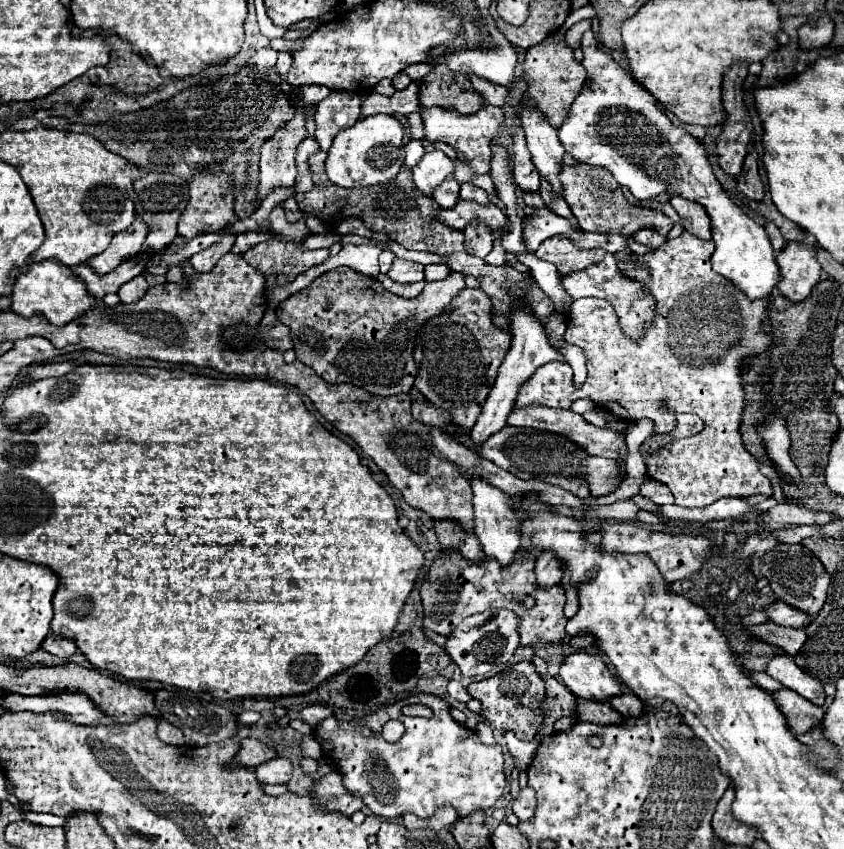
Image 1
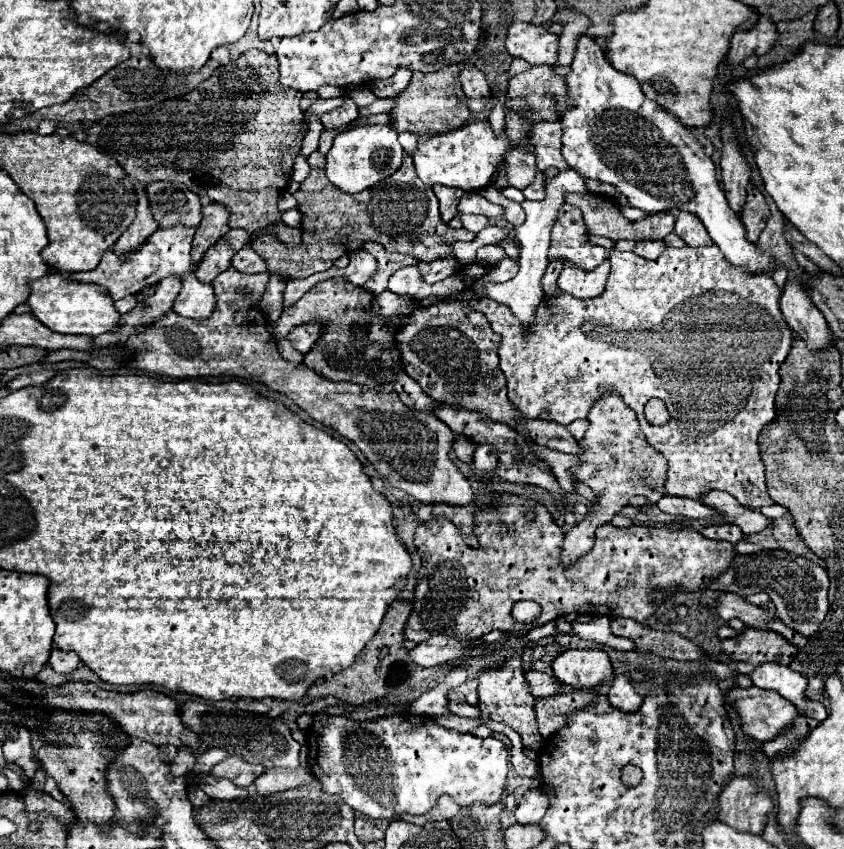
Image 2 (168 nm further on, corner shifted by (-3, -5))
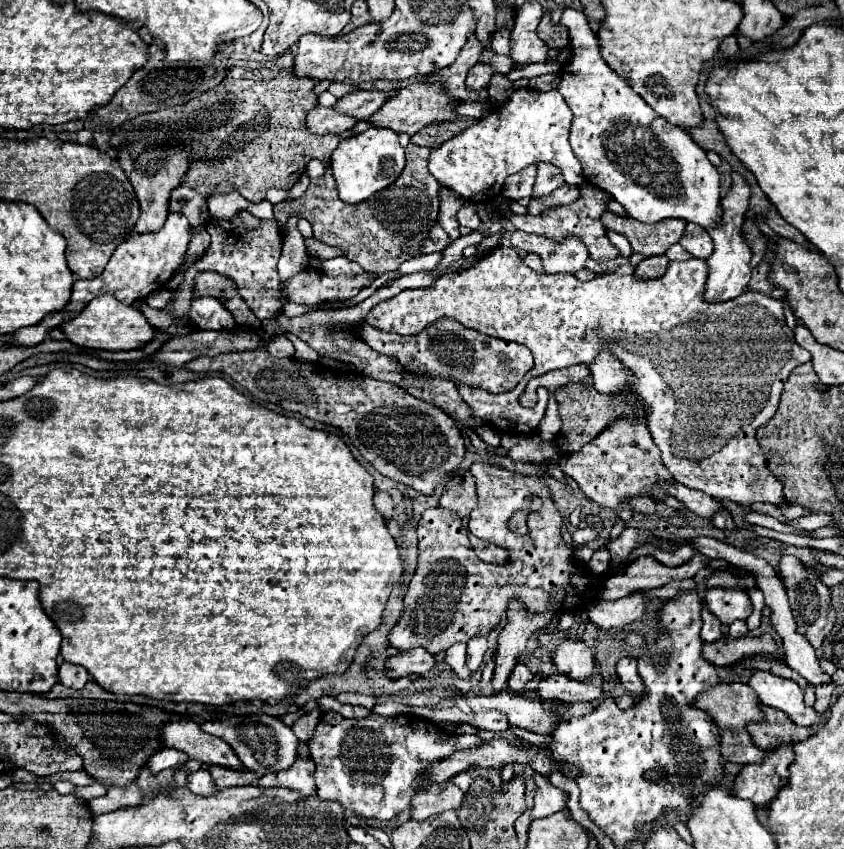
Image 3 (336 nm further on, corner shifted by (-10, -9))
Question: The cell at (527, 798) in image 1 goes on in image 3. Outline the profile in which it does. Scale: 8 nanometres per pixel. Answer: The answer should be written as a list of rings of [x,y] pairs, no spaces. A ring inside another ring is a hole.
[[[538,776],[536,786],[538,786],[538,790],[534,794],[534,806],[530,812],[532,818],[546,818],[550,814],[560,812],[566,806],[566,792],[548,784],[548,778]]]

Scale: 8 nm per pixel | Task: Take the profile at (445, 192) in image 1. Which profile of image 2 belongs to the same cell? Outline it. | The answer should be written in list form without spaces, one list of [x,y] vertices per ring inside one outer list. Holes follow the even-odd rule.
[[[433,186],[433,190],[439,200],[441,220],[445,220],[449,224],[449,220],[453,220],[457,216],[457,204],[459,204],[463,192],[459,188],[447,188],[447,186]]]

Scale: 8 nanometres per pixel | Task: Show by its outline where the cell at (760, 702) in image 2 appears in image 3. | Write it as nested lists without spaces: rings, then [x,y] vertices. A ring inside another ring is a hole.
[[[744,682],[718,684],[712,692],[704,692],[696,704],[700,704],[700,708],[708,708],[712,718],[724,730],[744,730],[750,722],[764,720],[756,692],[752,692]]]

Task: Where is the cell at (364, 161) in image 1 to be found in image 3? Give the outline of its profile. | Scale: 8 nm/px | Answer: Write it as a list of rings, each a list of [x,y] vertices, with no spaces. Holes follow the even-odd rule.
[[[370,126],[368,130],[342,140],[342,144],[332,152],[330,166],[336,178],[340,200],[348,204],[358,204],[370,198],[374,192],[392,184],[400,176],[400,172],[404,170],[404,148],[400,146],[396,132]]]

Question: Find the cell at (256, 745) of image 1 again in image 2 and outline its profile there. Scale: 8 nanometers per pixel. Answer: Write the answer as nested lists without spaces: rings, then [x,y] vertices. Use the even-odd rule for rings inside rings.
[[[229,756],[223,762],[211,768],[211,774],[217,778],[229,778],[237,788],[247,788],[263,772],[263,766],[253,766],[241,760],[241,756]]]

